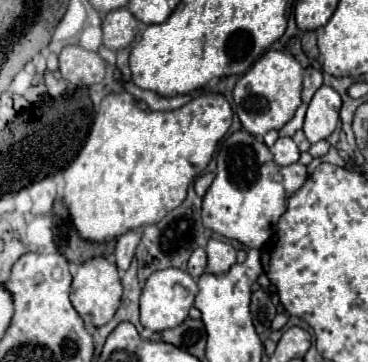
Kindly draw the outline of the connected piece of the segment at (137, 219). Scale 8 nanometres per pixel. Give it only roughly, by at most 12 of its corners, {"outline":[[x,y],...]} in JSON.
{"outline":[[110,92],[64,172],[80,236],[158,224],[228,132],[222,94]]}

